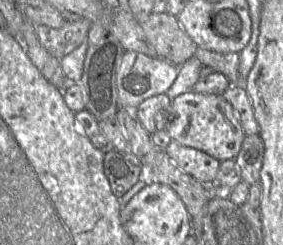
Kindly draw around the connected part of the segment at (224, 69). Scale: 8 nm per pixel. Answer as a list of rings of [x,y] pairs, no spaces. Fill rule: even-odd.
[[[198,46],[194,57],[201,62],[205,70],[220,72],[228,78],[231,85],[244,87],[244,80],[239,76],[239,53],[219,53]]]

